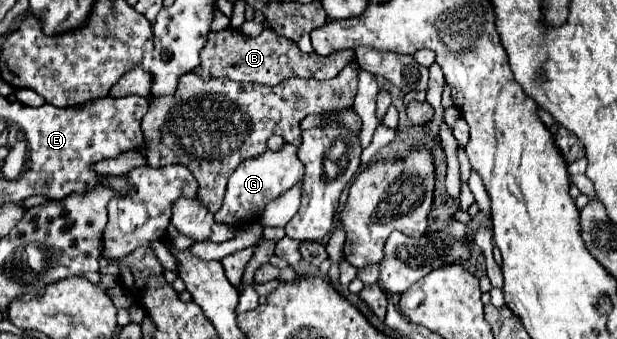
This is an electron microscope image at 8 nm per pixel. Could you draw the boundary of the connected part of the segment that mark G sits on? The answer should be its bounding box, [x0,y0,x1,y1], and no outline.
[214,143,304,227]

